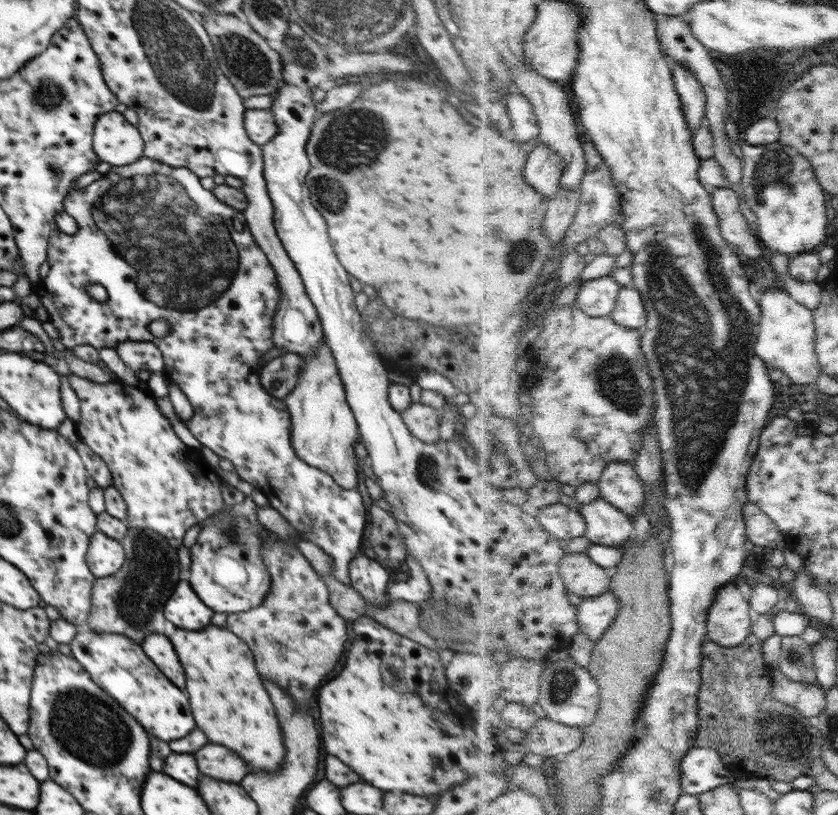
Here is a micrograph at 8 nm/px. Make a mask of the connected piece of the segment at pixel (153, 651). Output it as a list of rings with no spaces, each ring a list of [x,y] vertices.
[[[150,634],[142,641],[142,648],[146,652],[146,656],[162,670],[162,674],[166,674],[166,678],[170,678],[170,682],[174,682],[180,690],[186,688],[184,670],[182,670],[178,656],[166,636]]]

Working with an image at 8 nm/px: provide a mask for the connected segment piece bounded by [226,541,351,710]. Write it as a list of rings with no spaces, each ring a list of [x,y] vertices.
[[[290,541],[263,544],[262,562],[271,574],[271,587],[262,604],[244,613],[232,613],[226,628],[242,638],[254,652],[262,677],[280,684],[304,710],[312,708],[312,700],[322,680],[338,670],[344,661],[351,633],[350,625],[330,604],[324,580]]]

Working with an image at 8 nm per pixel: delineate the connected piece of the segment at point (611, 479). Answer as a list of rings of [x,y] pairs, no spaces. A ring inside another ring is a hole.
[[[617,461],[612,463],[600,482],[601,496],[608,499],[608,502],[622,509],[630,516],[636,516],[640,511],[644,513],[646,504],[646,486],[645,480],[638,473],[637,466],[632,463]]]

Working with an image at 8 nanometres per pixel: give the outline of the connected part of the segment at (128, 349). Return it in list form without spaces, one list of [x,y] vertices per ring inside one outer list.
[[[126,341],[116,348],[123,363],[136,374],[140,370],[158,372],[165,370],[161,350],[152,342]]]

